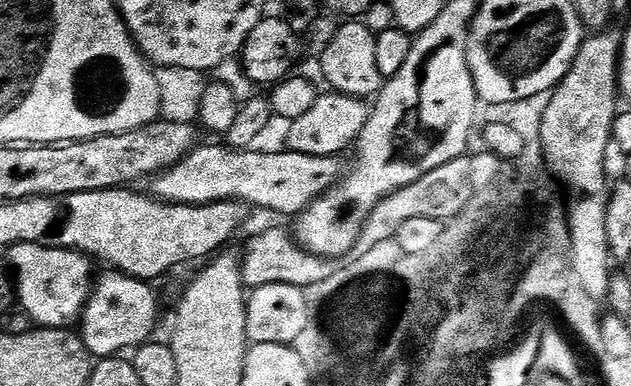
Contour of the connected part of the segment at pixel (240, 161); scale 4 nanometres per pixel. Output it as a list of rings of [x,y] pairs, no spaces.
[[[223,143],[208,144],[205,148],[193,147],[187,156],[183,156],[174,166],[165,172],[157,172],[151,177],[151,195],[166,204],[213,204],[219,200],[234,200],[245,206],[253,204],[256,208],[265,208],[268,212],[277,212],[280,216],[295,218],[309,208],[324,192],[329,192],[342,175],[341,161],[334,156],[311,156],[297,152],[284,151],[278,154],[252,153],[225,146]]]

